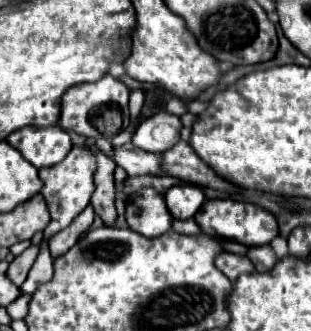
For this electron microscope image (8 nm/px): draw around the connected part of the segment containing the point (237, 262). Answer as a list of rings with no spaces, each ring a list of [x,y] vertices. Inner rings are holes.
[[[220,253],[216,257],[216,267],[234,283],[242,273],[252,273],[254,267],[250,265],[250,259],[244,255],[234,255],[234,253]]]

